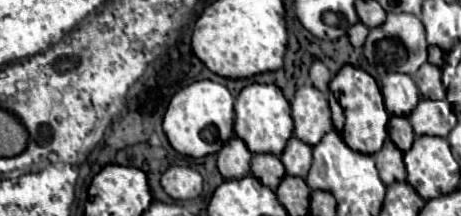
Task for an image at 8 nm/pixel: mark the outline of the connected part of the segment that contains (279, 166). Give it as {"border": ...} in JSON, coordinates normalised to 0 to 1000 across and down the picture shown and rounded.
{"border":[[[551,713],[547,806],[560,815],[560,833],[568,833],[568,852],[599,880],[603,852],[612,843],[612,824],[620,815],[620,787],[616,787],[616,759],[607,750],[603,722],[594,722],[594,713]]]}

